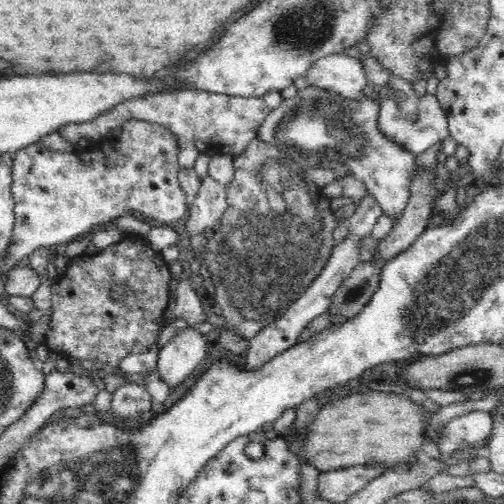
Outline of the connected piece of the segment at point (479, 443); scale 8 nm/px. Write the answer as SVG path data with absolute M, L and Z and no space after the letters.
M474 410L454 417L445 425L438 448L444 455L461 451L464 447L480 447L486 450L493 431L491 412Z

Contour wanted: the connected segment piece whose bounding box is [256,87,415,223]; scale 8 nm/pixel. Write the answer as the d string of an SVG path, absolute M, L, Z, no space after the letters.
M306 87L304 92L300 90L294 98L284 99L278 108L271 109L259 124L256 138L283 150L304 167L336 170L343 164L350 166L350 173L364 181L369 194L377 199L383 215L397 223L409 201L415 157L382 135L377 129L378 115L379 102L366 95L348 100L337 92Z

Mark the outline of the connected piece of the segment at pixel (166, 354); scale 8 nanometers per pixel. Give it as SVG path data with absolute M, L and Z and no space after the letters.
M187 325L162 349L157 359L157 375L172 390L188 380L188 376L196 370L200 360L206 357L208 345L205 336Z

